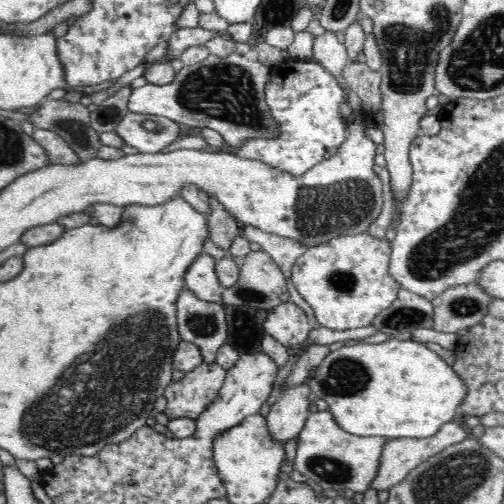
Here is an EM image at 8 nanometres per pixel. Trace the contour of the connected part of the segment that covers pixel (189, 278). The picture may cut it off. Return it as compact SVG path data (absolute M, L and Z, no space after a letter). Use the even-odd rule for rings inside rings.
M200 253L186 271L185 287L200 300L222 303L224 287L220 284L214 266L216 266L214 257L210 254Z

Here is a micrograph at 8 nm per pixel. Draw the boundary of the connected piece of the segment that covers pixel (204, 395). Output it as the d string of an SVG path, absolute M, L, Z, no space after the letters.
M205 361L184 378L173 381L164 388L167 408L162 412L170 419L196 419L219 396L227 376L227 369L217 363Z

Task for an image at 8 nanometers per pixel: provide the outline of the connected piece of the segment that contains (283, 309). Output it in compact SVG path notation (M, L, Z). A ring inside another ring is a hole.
M289 299L267 311L267 319L263 322L266 334L274 336L287 350L300 347L311 332L311 322L300 307Z

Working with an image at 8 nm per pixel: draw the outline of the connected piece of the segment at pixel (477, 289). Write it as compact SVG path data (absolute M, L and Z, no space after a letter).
M478 283L452 286L440 296L431 299L432 329L443 333L457 333L466 327L482 322L487 307L492 302L482 285Z

